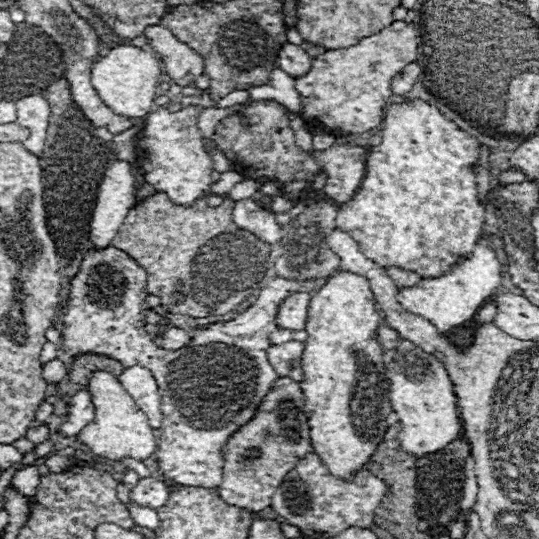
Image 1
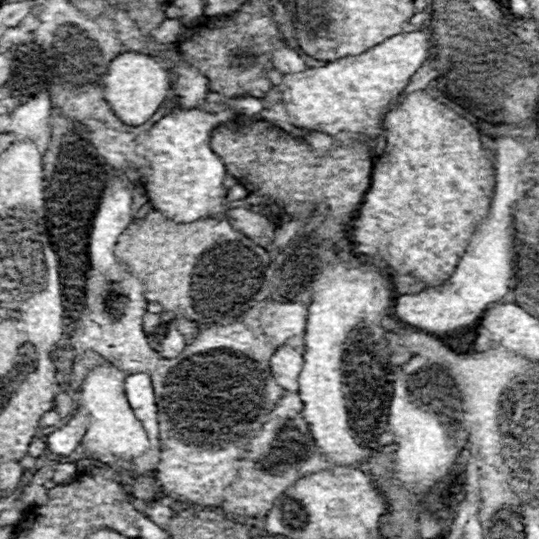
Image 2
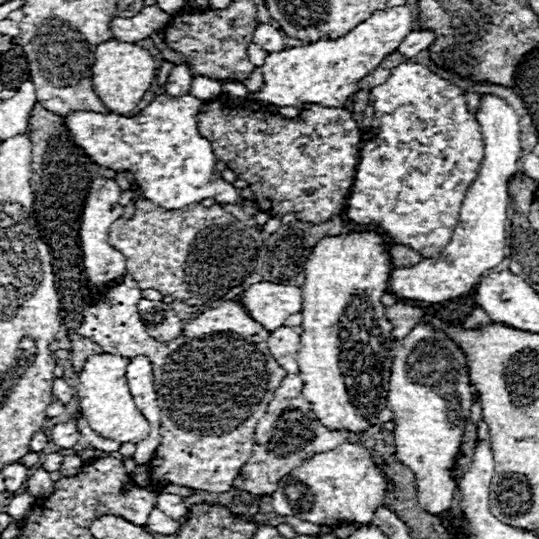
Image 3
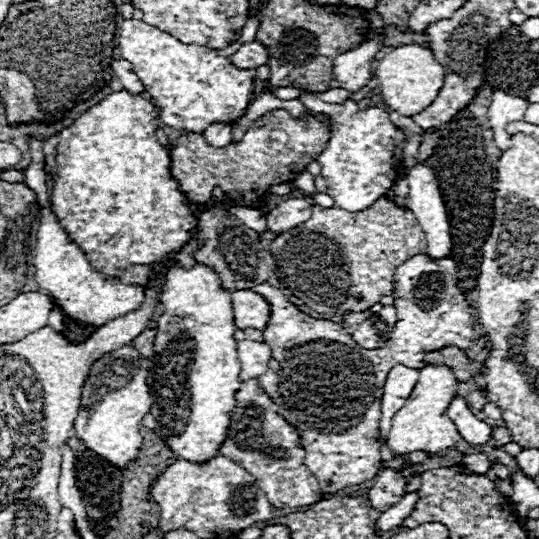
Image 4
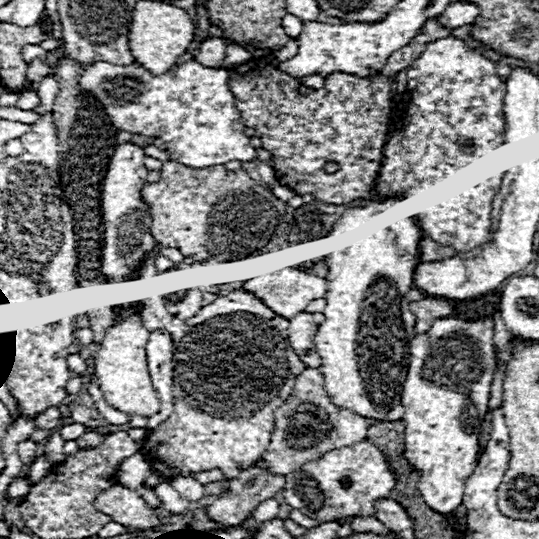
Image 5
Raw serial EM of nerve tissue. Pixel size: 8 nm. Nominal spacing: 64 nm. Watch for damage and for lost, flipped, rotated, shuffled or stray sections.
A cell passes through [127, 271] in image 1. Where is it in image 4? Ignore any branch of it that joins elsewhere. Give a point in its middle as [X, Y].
[330, 393]

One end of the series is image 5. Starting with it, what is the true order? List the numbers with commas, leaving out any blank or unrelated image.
5, 3, 2, 4, 1

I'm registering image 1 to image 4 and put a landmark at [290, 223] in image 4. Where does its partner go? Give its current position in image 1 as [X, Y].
[248, 223]

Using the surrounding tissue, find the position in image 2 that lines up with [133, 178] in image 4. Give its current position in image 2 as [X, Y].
[408, 190]

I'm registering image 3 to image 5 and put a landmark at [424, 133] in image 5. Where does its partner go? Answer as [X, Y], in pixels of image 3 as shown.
[396, 154]

